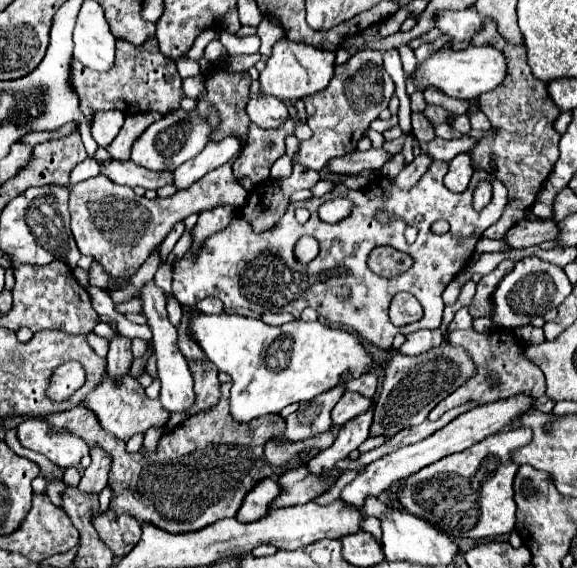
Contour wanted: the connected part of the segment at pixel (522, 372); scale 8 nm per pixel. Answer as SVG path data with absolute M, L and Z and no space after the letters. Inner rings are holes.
M471 328L469 330L453 330L453 332L449 332L447 340L453 346L463 346L471 354L471 358L477 366L477 374L471 380L467 380L461 388L457 388L453 394L449 394L445 400L441 400L433 408L433 412L429 412L429 420L439 420L443 412L447 412L449 408L461 406L465 402L489 404L489 402L511 398L511 396L523 394L523 392L531 394L533 398L541 398L545 394L543 372L523 356L523 344L507 330L491 330L489 334L479 334Z

